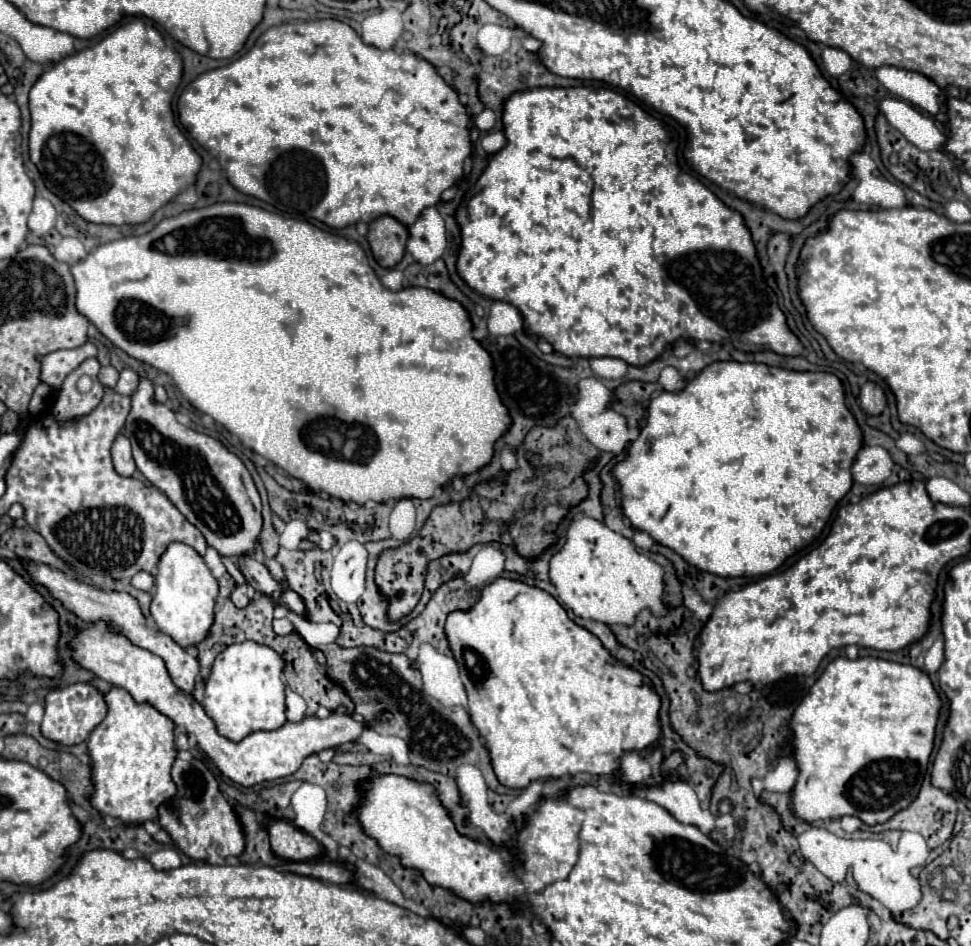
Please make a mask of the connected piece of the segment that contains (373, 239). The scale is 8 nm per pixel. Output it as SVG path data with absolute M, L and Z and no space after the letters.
M383 215L369 223L367 241L371 245L371 253L381 267L395 267L403 253L405 243L409 239L409 229L399 223L395 217Z

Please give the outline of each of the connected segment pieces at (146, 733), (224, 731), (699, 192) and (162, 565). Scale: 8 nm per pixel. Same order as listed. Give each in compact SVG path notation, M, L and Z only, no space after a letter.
M113 687L105 695L105 703L109 707L107 719L91 731L87 741L93 783L91 805L101 815L119 819L125 825L157 821L157 809L177 791L171 779L171 765L177 757L173 735L175 725L151 705L135 703L121 687Z
M255 641L233 643L215 657L203 693L203 709L213 719L219 735L241 741L253 731L279 729L285 717L285 685L281 681L285 661L269 647Z
M537 87L535 91L517 91L511 99L507 99L507 103L503 103L503 127L507 145L491 155L477 181L479 193L467 201L467 209L463 203L455 215L461 229L457 273L477 293L515 305L523 317L525 333L545 339L555 351L567 357L617 357L635 367L655 361L663 353L665 345L677 341L679 337L689 341L705 339L711 343L731 343L743 351L769 349L779 355L801 355L803 345L789 331L785 315L777 307L775 293L763 281L755 245L743 217L719 201L701 181L679 169L675 155L677 143L669 139L667 131L655 117L611 89Z
M171 543L159 561L155 587L157 589L151 601L151 617L157 629L169 635L181 647L199 645L209 635L213 623L213 607L219 595L219 585L203 557L185 543Z

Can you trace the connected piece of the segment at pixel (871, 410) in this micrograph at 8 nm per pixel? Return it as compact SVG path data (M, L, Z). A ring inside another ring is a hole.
M867 381L859 391L859 405L867 415L879 415L887 405L883 387Z

